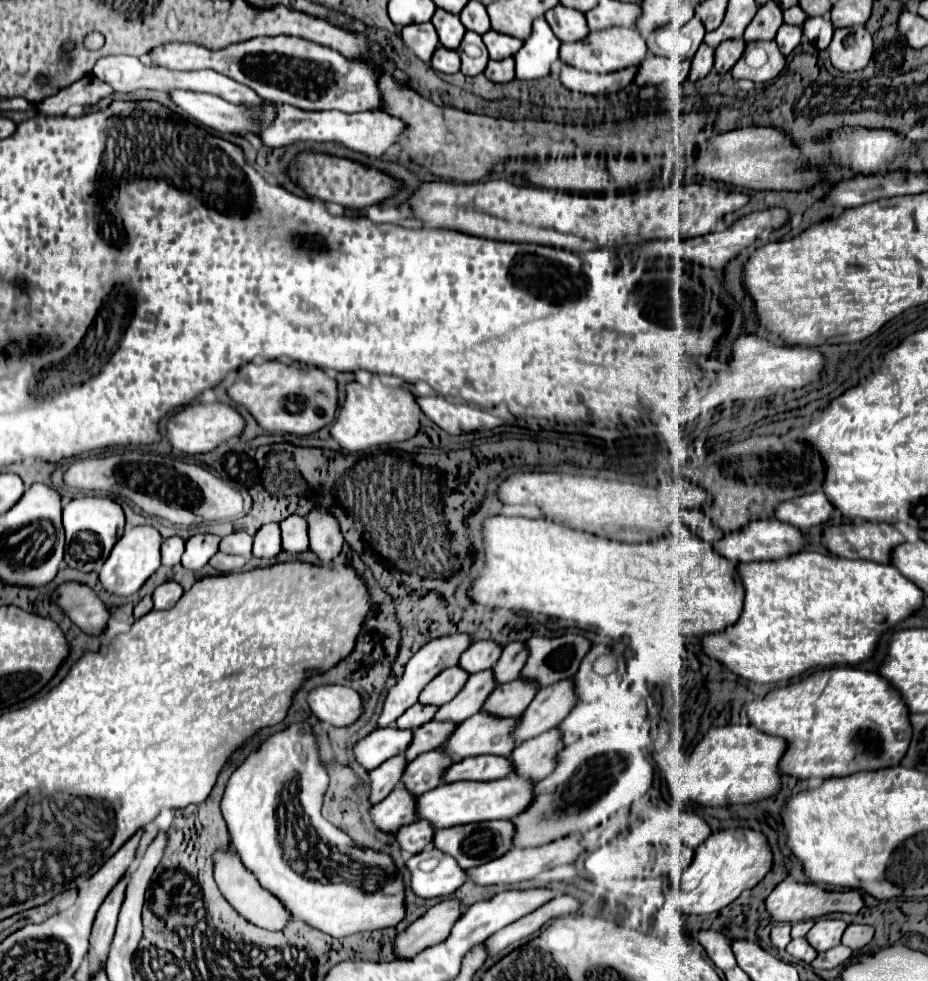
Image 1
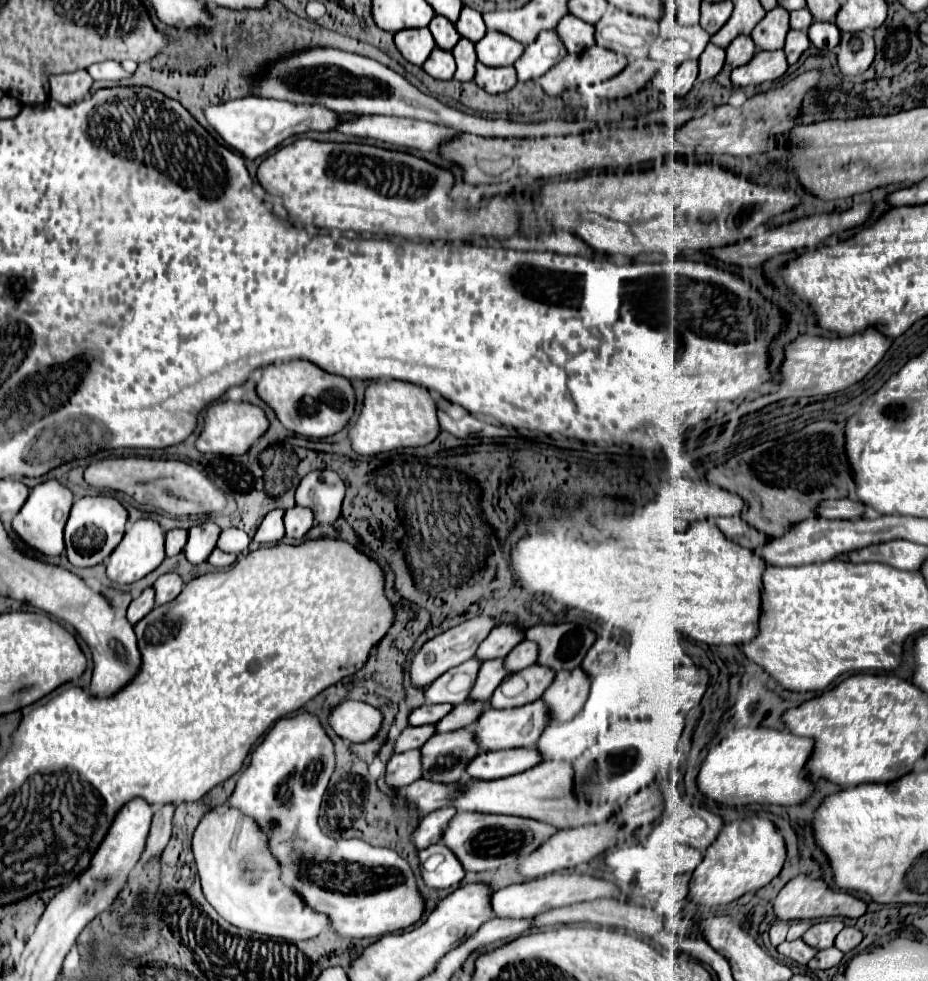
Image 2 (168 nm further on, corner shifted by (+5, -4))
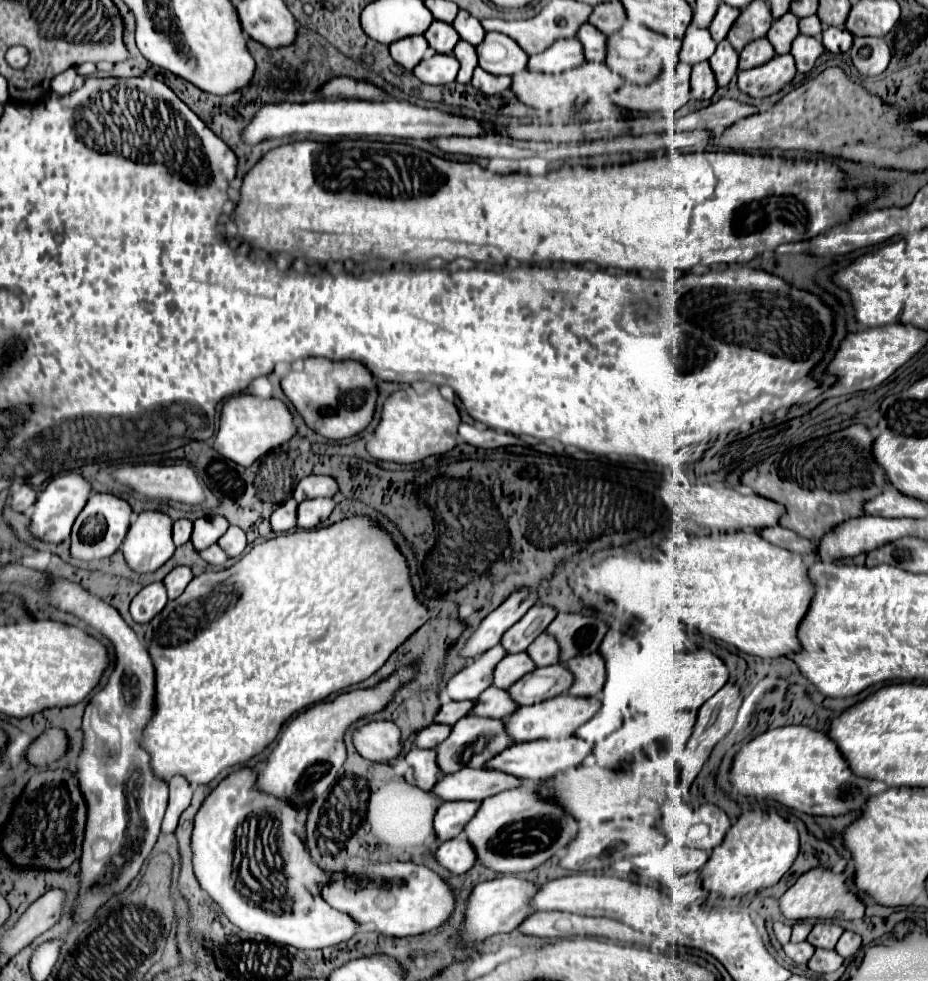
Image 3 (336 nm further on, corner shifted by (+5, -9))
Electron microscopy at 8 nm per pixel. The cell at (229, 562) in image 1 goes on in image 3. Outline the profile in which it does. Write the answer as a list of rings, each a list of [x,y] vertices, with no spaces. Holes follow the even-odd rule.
[[[211,544],[211,548],[205,548],[203,552],[199,552],[199,556],[201,556],[205,562],[215,564],[215,566],[225,564],[225,560],[227,560],[227,554],[219,548],[219,544]]]

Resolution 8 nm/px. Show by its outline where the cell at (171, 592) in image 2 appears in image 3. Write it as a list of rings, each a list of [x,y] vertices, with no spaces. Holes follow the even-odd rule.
[[[189,566],[173,568],[163,580],[165,588],[167,588],[167,594],[169,594],[169,600],[175,600],[177,596],[181,596],[191,580],[193,580],[193,572],[191,572]]]

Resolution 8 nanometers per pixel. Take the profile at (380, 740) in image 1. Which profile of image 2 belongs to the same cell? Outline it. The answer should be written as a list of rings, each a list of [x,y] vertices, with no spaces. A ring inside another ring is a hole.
[[[421,725],[421,727],[405,727],[401,735],[395,739],[393,753],[403,753],[411,749],[419,749],[431,735],[435,733],[433,725]]]

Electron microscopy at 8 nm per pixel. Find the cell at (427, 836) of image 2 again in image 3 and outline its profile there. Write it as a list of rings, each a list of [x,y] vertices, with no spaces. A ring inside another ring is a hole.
[[[459,800],[459,804],[441,804],[435,814],[435,832],[441,842],[451,840],[463,832],[467,826],[467,820],[475,816],[475,810],[479,810],[479,804]]]

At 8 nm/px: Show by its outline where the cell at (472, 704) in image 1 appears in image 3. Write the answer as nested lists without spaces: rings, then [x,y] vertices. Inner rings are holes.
[[[519,652],[519,654],[507,654],[495,668],[495,678],[493,678],[493,686],[497,688],[509,688],[511,684],[515,684],[515,680],[523,678],[527,672],[533,672],[537,666],[535,662],[527,656],[527,652]]]

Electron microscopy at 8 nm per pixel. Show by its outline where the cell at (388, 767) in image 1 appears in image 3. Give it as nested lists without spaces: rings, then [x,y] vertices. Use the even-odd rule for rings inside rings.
[[[411,750],[405,756],[409,770],[405,774],[407,782],[419,786],[421,790],[431,790],[439,780],[439,766],[435,764],[435,750]]]

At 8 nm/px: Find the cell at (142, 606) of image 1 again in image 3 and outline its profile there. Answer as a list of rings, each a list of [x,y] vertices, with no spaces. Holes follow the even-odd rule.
[[[153,582],[145,586],[131,602],[131,616],[135,622],[151,622],[167,604],[167,592],[163,582]]]

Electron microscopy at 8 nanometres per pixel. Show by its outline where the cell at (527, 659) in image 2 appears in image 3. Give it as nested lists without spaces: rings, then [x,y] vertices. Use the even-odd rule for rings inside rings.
[[[547,632],[535,638],[535,642],[527,648],[527,652],[537,666],[559,664],[559,642],[555,640],[555,636],[547,636]]]

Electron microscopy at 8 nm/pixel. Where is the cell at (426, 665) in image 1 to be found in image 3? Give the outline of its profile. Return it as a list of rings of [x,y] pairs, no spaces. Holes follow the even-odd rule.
[[[529,588],[515,590],[497,610],[493,610],[477,628],[477,632],[469,638],[461,654],[465,658],[473,658],[477,654],[483,654],[485,650],[497,646],[501,642],[501,636],[519,622],[531,606],[537,604],[537,594],[529,592]]]

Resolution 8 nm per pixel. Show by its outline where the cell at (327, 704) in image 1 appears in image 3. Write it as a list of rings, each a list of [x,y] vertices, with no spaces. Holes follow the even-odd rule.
[[[371,722],[353,734],[357,752],[371,762],[389,762],[401,754],[401,732],[393,722]]]

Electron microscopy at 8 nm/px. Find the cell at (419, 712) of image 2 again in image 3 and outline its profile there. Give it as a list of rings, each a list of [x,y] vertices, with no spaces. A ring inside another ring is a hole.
[[[465,700],[465,702],[447,702],[441,706],[439,714],[435,716],[435,722],[439,724],[449,724],[453,726],[457,720],[465,718],[471,708],[475,708],[475,700]]]

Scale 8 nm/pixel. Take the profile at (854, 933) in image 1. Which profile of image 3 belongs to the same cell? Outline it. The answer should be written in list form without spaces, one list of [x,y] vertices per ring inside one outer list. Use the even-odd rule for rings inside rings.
[[[843,932],[843,936],[839,938],[839,944],[837,944],[837,952],[843,956],[843,958],[849,958],[853,956],[861,946],[861,936],[855,934],[855,932]]]

